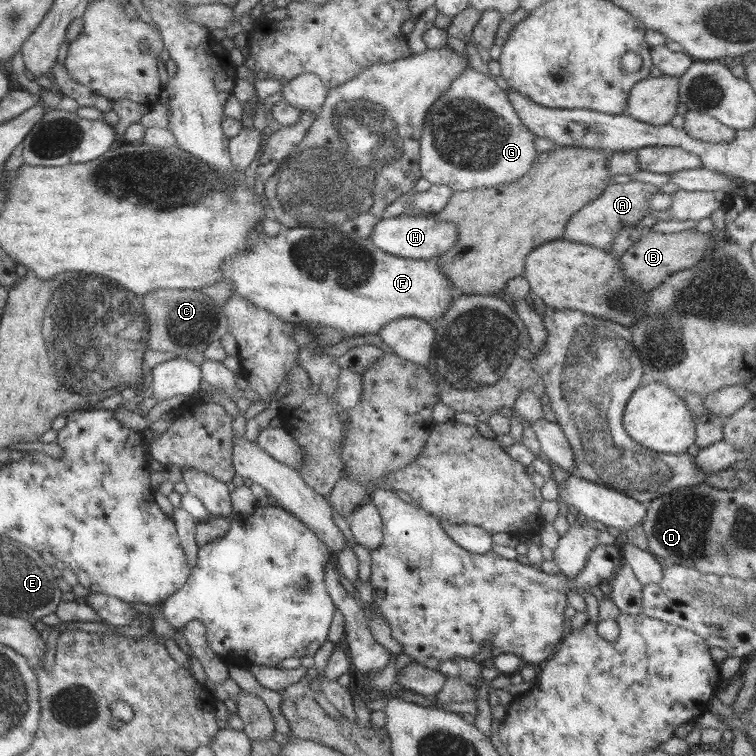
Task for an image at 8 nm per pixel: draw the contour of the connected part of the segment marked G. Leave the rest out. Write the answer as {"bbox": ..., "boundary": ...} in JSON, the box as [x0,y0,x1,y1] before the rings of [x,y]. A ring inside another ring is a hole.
{"bbox":[419,67,538,192],"boundary":[[[471,67],[461,70],[459,76],[451,81],[445,94],[441,94],[439,99],[431,104],[425,118],[423,118],[423,126],[421,126],[421,138],[419,138],[419,171],[420,177],[429,181],[431,185],[443,185],[447,186],[451,192],[462,192],[472,189],[491,189],[492,186],[499,186],[501,184],[505,185],[514,182],[516,179],[522,178],[531,168],[532,163],[535,161],[535,156],[538,152],[535,149],[536,136],[525,128],[525,125],[521,123],[515,109],[511,107],[509,99],[507,99],[507,93],[503,91],[493,79],[481,72],[475,71]]]}

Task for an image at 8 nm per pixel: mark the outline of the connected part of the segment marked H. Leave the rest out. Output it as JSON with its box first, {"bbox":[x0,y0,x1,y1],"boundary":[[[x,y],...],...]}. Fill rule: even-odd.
{"bbox":[369,214,456,260],"boundary":[[[406,214],[405,216],[385,217],[377,221],[373,226],[369,240],[375,249],[383,250],[383,252],[399,256],[399,258],[430,260],[445,251],[449,251],[455,238],[456,231],[450,222],[441,222],[433,214]]]}

